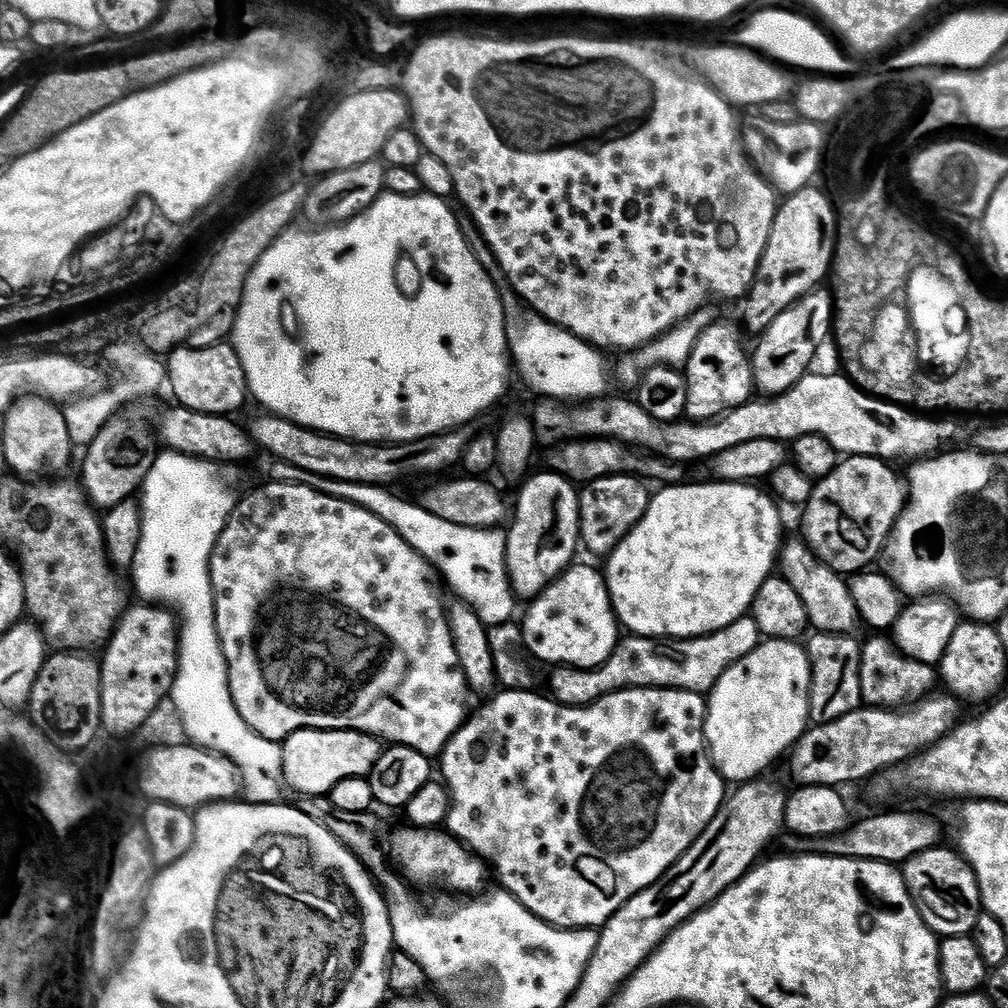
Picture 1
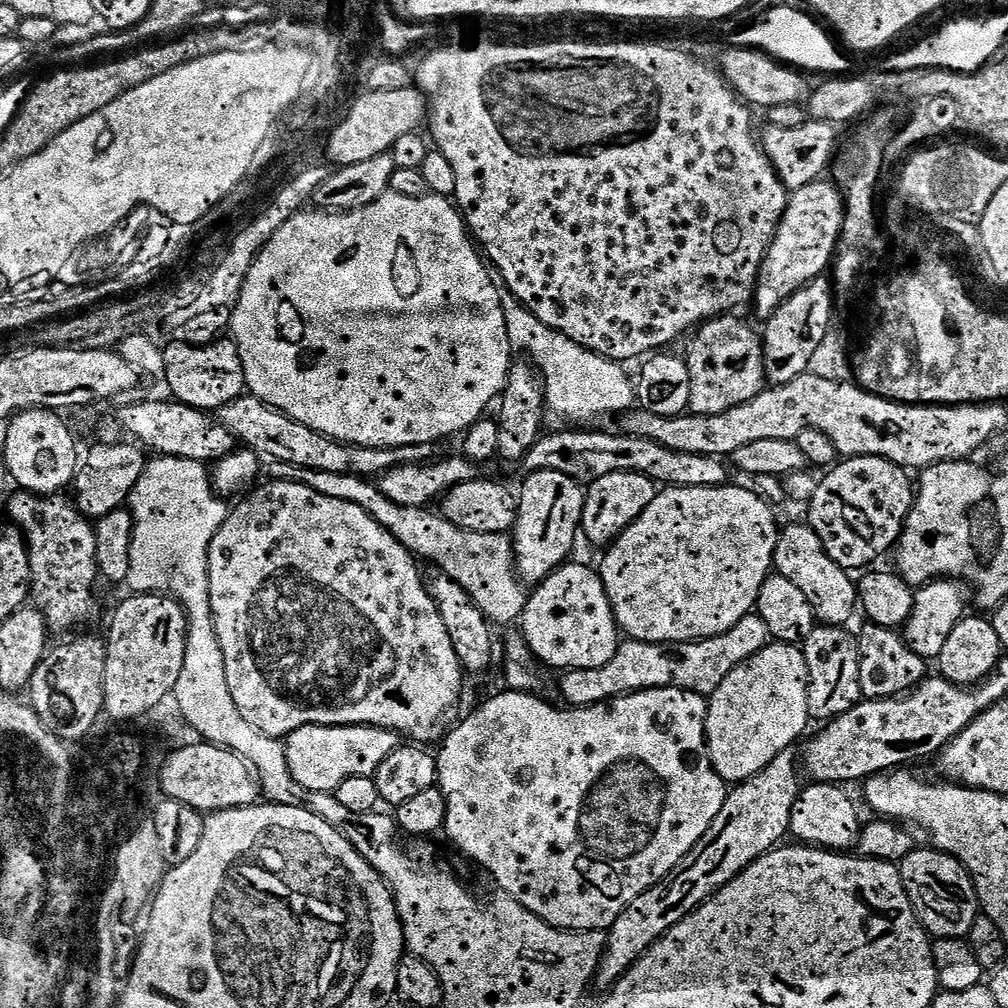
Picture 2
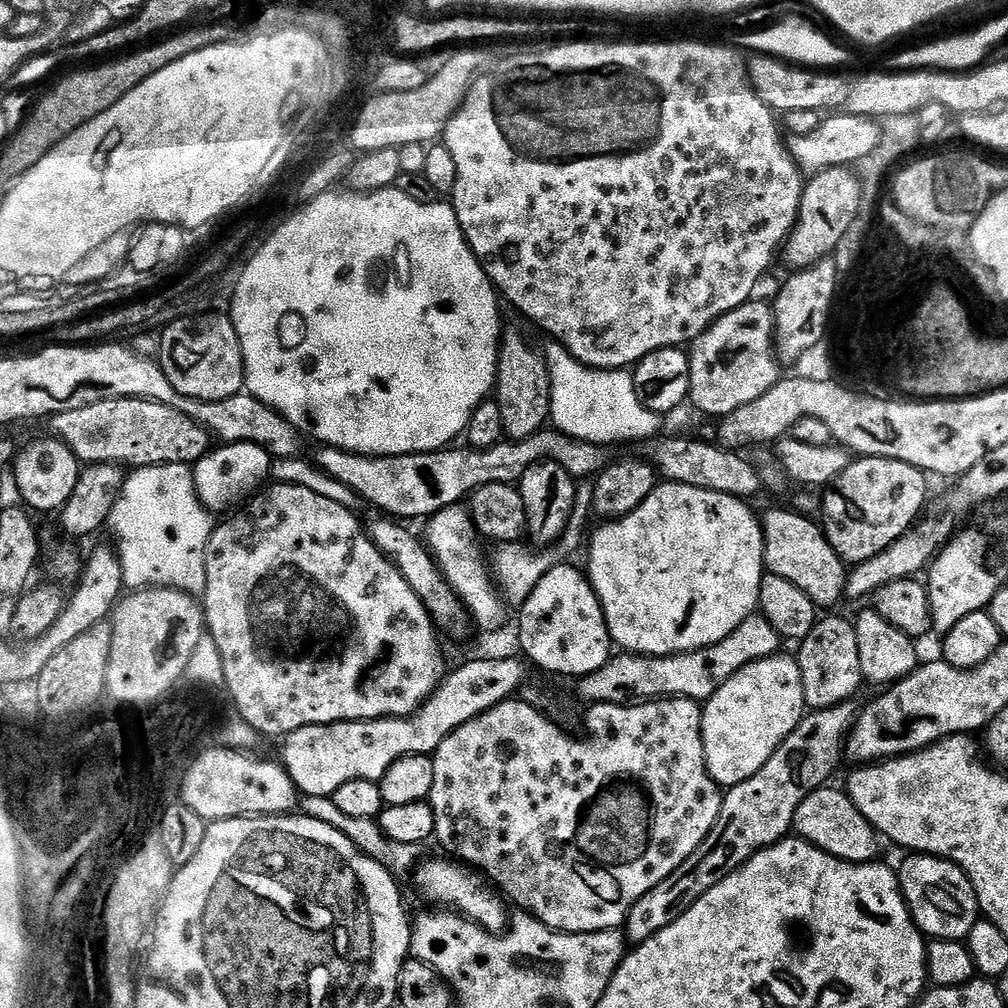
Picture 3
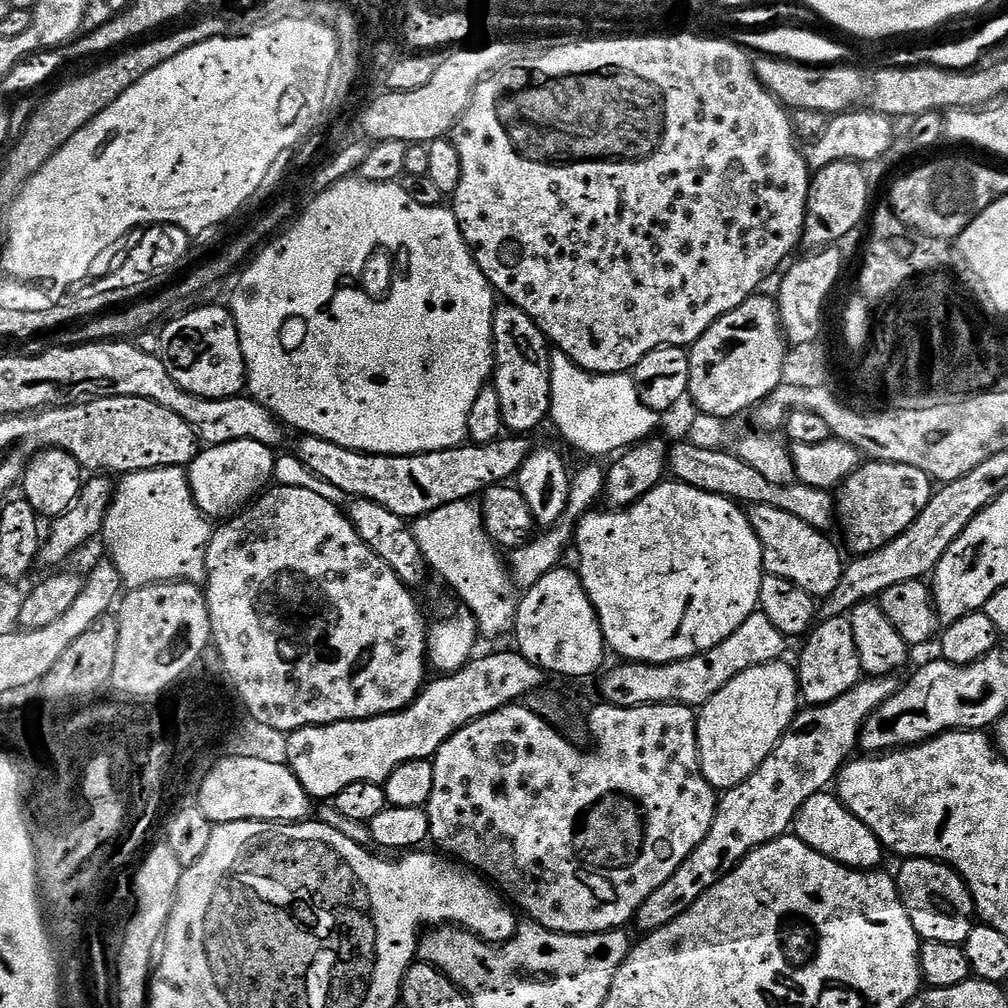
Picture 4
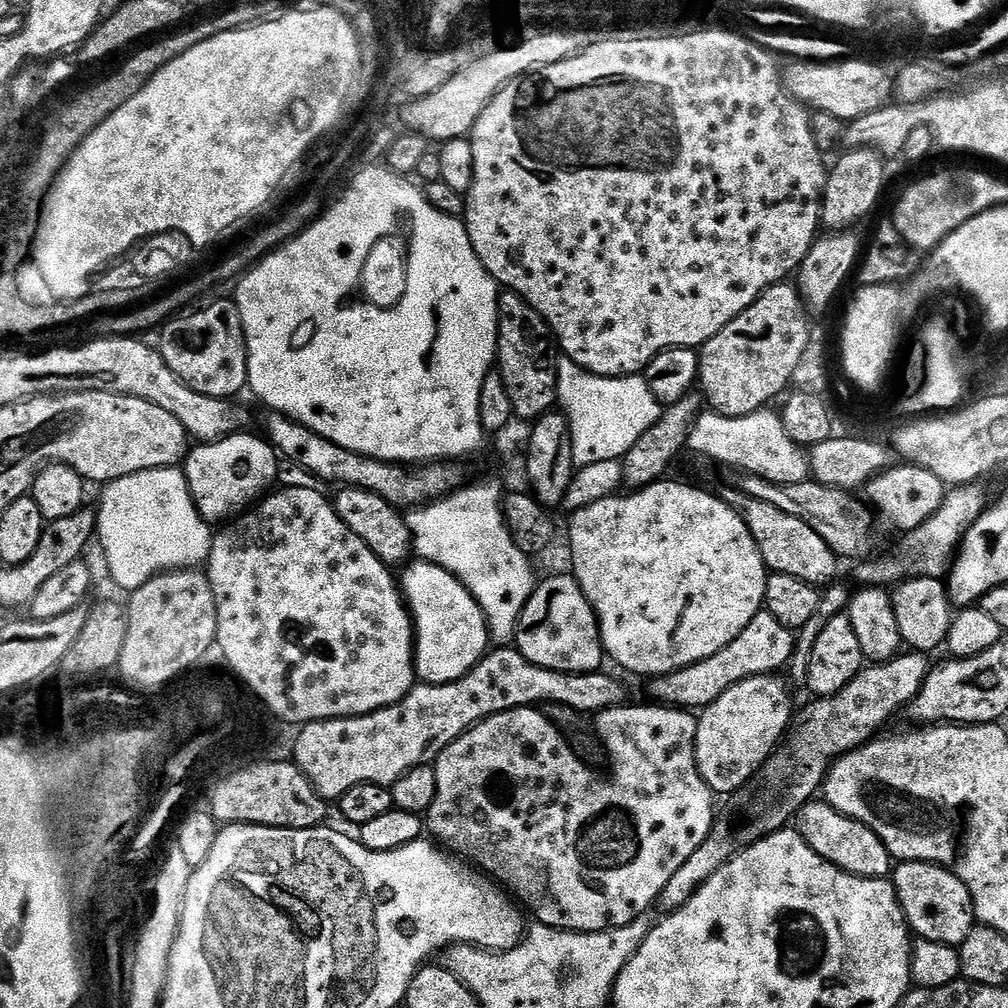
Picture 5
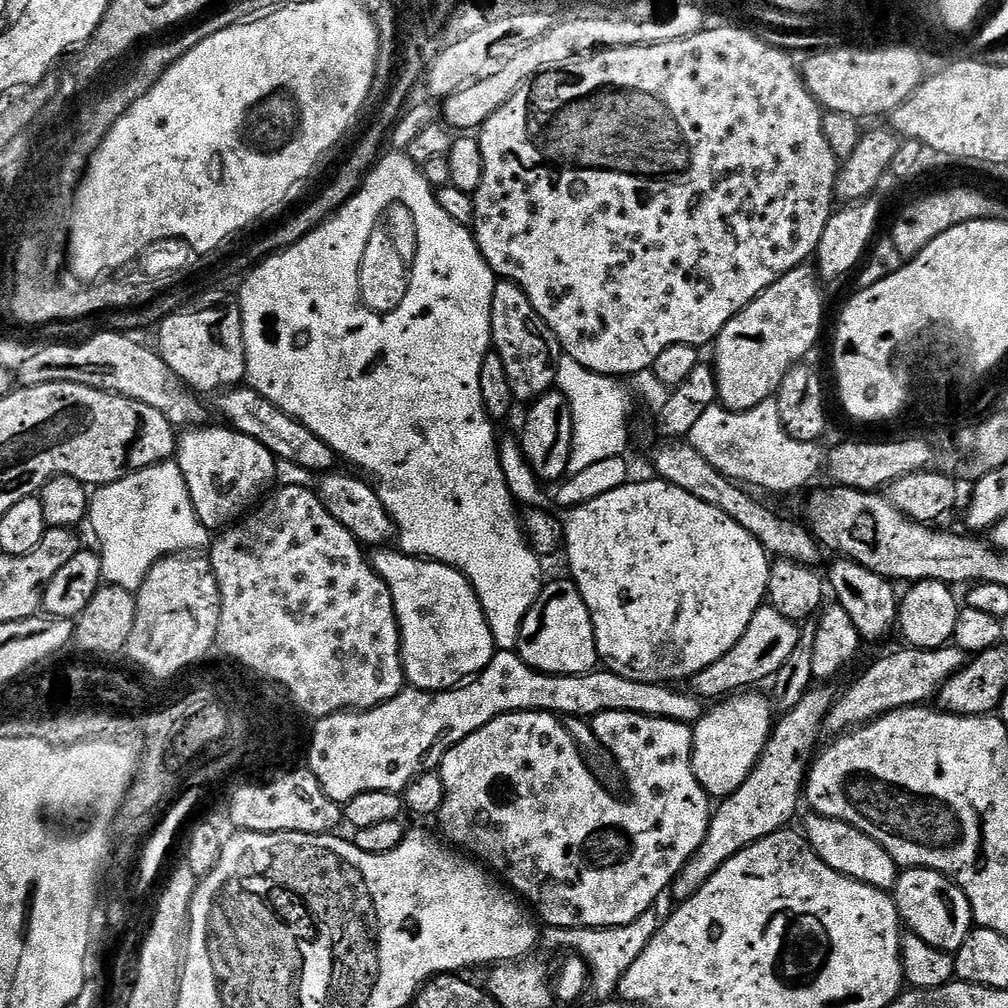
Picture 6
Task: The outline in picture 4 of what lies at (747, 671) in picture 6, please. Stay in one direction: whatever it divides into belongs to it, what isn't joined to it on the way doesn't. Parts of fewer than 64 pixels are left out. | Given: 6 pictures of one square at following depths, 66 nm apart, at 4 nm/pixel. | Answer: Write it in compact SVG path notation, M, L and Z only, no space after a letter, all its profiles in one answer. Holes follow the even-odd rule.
M762 611L753 612L730 638L718 642L705 652L694 654L685 660L675 660L669 664L641 664L639 662L620 662L617 668L603 673L604 681L600 684L603 699L618 708L639 708L641 704L686 704L703 706L726 682L730 682L742 670L754 666L775 664L784 652L786 637L780 633L778 626L766 618Z

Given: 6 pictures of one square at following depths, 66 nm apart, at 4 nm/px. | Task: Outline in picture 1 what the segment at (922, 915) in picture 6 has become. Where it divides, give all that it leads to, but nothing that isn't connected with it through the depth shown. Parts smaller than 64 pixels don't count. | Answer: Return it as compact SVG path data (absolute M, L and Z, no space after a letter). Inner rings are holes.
M937 846L917 856L911 856L902 865L908 892L937 937L966 936L972 933L982 911L980 887L968 861L959 851Z

